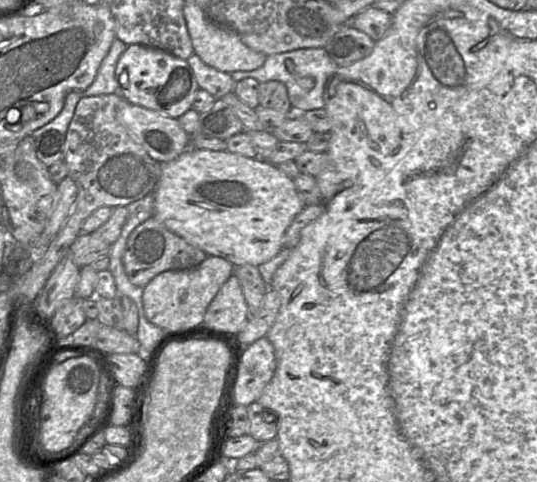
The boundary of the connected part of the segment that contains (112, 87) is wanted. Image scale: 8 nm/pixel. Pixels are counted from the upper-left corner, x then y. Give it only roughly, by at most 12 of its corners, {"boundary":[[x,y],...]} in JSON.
{"boundary":[[116,38],[83,96],[118,93],[117,62],[127,48]]}

